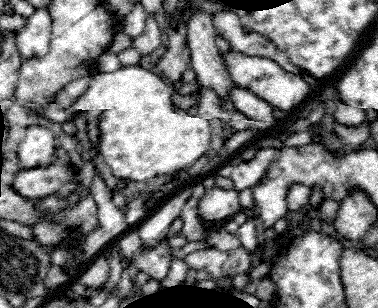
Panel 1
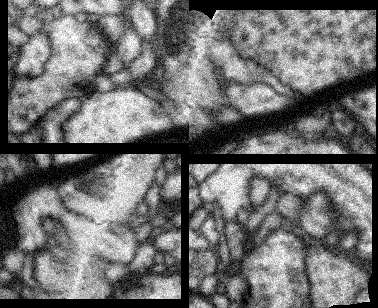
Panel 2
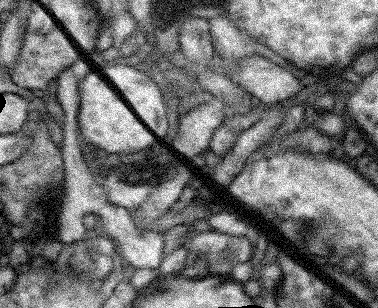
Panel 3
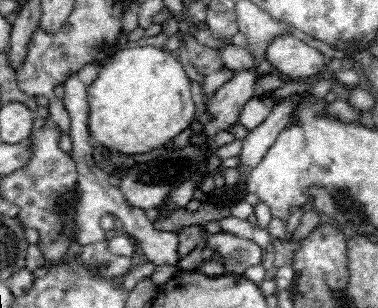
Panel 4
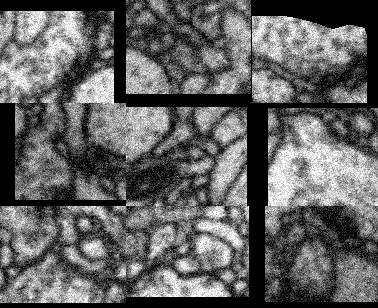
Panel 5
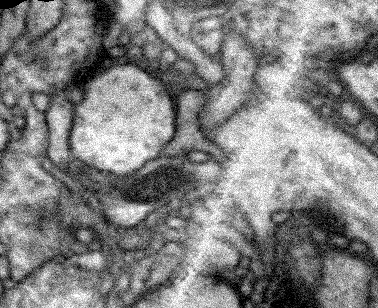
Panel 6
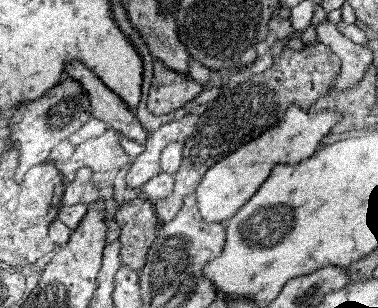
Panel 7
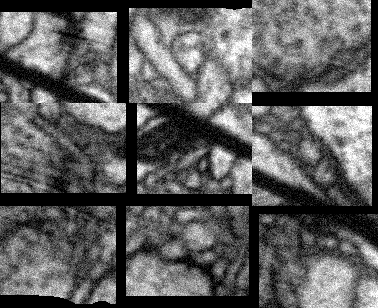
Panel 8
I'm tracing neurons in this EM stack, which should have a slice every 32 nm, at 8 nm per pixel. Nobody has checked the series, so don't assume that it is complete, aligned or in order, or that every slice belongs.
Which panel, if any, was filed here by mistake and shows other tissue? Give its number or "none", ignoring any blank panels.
7

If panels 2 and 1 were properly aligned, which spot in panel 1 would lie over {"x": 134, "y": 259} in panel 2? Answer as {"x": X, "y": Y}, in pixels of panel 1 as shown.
{"x": 168, "y": 273}

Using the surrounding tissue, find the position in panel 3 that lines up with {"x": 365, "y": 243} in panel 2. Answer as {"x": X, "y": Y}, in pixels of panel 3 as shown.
{"x": 371, "y": 260}

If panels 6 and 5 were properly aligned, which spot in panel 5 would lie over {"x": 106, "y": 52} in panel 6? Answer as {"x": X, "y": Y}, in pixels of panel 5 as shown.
{"x": 95, "y": 54}

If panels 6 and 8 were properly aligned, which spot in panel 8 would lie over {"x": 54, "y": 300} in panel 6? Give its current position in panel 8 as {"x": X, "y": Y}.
{"x": 22, "y": 270}

